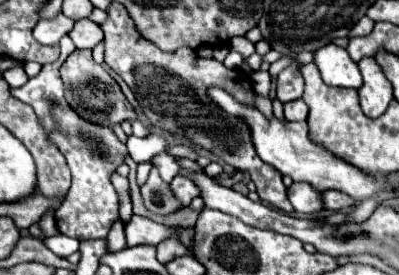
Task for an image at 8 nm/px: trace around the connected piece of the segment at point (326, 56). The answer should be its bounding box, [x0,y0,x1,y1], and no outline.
[314,43,362,87]

